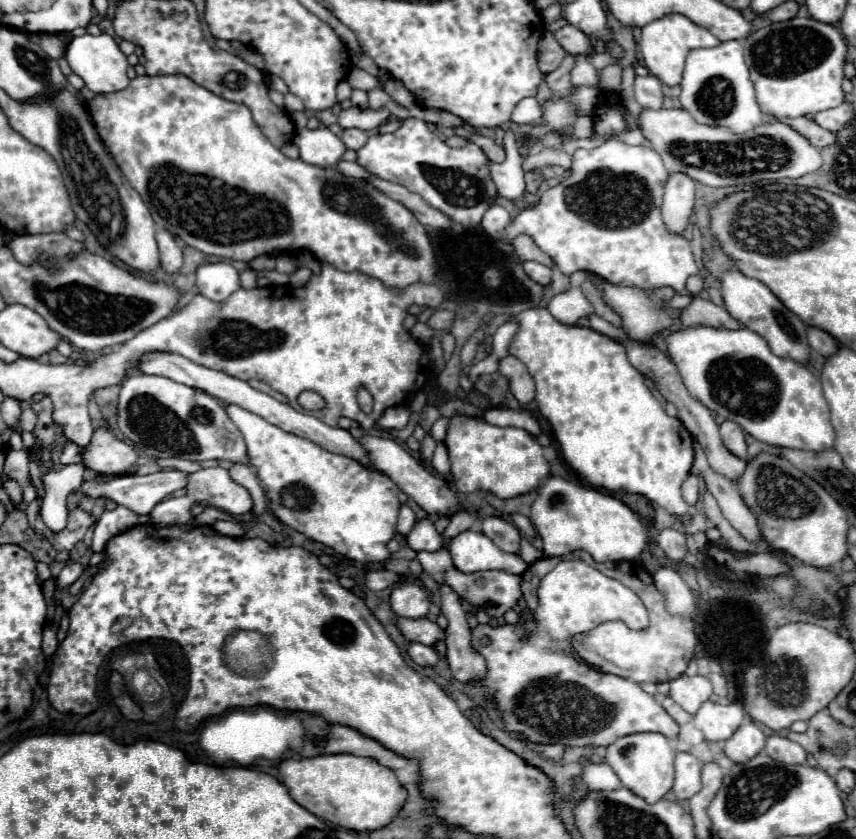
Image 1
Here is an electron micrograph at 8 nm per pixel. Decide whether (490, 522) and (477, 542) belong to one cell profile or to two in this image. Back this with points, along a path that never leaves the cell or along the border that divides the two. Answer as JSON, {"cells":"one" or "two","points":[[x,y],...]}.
{"cells":"two","points":[[479,529],[500,550],[512,554],[518,553]]}

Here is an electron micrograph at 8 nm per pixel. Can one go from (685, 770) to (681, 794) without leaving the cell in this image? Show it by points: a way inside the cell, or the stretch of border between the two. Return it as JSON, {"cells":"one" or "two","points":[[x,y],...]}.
{"cells":"one","points":[[680,793]]}

